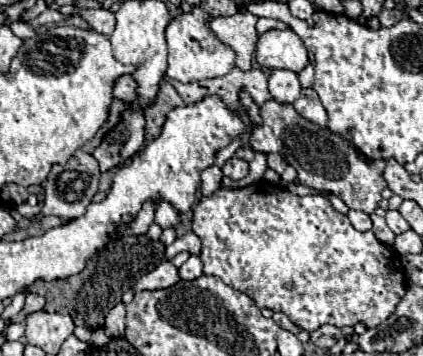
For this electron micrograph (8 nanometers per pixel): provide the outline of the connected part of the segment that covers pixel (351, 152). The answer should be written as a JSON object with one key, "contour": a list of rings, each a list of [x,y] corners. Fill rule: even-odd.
{"contour":[[[267,101],[261,107],[263,125],[251,129],[251,147],[259,153],[281,153],[299,173],[299,183],[317,191],[329,191],[349,207],[367,215],[375,213],[381,201],[381,191],[387,187],[383,179],[385,161],[361,159],[359,149],[347,139],[333,135],[315,123],[303,119],[293,105]]]}

